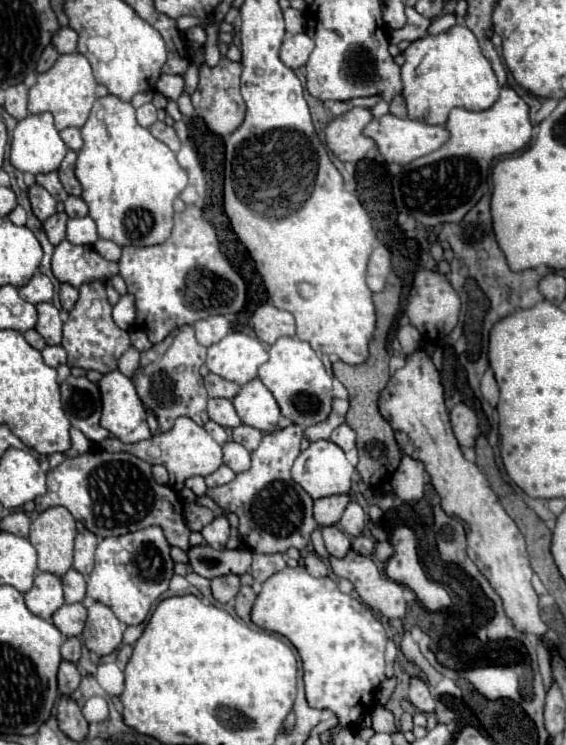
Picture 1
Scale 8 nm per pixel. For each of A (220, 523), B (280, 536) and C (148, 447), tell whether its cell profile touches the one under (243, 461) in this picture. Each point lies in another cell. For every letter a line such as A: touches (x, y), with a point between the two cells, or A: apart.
A: apart
B: touches (250, 464)
C: touches (222, 454)

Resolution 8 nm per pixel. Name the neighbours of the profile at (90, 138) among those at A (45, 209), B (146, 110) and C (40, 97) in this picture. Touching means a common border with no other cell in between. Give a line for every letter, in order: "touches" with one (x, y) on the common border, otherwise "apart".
A: apart
B: touches (137, 121)
C: touches (89, 112)

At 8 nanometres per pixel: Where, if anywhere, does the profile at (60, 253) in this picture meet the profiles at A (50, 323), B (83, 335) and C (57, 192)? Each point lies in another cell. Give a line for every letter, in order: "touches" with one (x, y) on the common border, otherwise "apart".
A: apart
B: touches (92, 282)
C: apart

